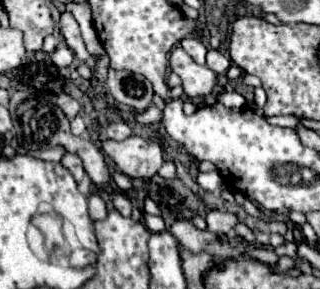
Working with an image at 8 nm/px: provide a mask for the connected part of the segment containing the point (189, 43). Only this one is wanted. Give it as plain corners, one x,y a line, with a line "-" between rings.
193,37
183,39
183,41
181,41
181,47
183,47
199,65
205,65
205,53
207,53
207,49
205,49
205,45
203,45
199,39
193,39

